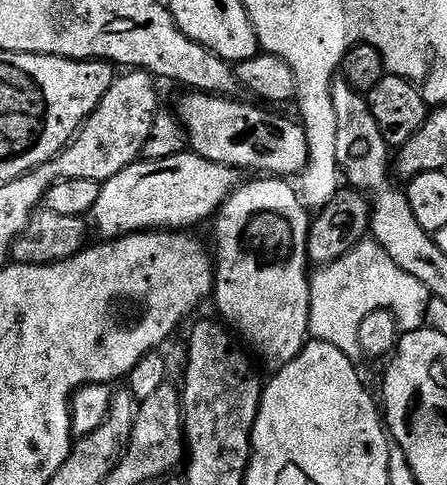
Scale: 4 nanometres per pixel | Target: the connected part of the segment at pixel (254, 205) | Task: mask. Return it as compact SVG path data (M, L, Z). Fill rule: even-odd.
M255 177L252 183L244 182L236 187L228 199L219 208L214 216L213 224L215 223L215 247L213 246L213 268L215 271L215 286L213 288L213 300L215 299L215 307L224 315L222 318L236 332L240 331L269 362L275 363L276 368L284 367L289 361L293 361L303 352L303 348L309 342L309 313L311 312L311 281L303 283L304 277L309 275L309 260L307 257L308 233L310 231L311 215L303 200L298 193L298 190L289 185L286 180L279 177Z

